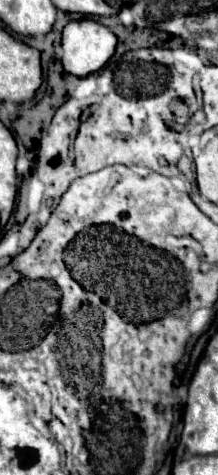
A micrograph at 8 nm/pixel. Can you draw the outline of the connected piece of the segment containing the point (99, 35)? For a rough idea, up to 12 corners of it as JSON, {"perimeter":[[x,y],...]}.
{"perimeter":[[94,20],[62,32],[62,66],[72,76],[100,70],[116,36]]}

